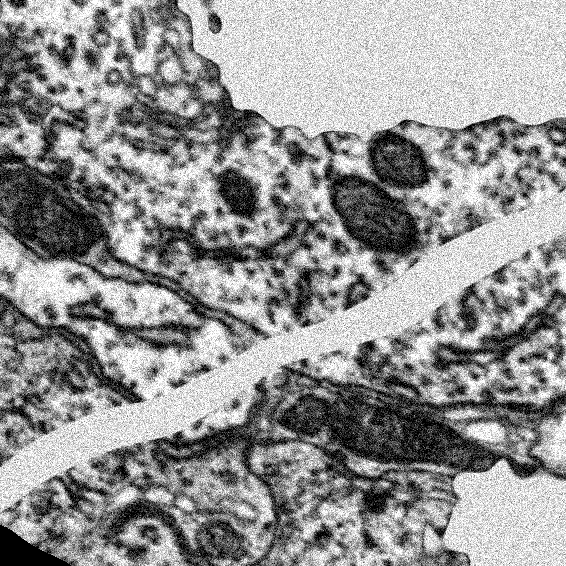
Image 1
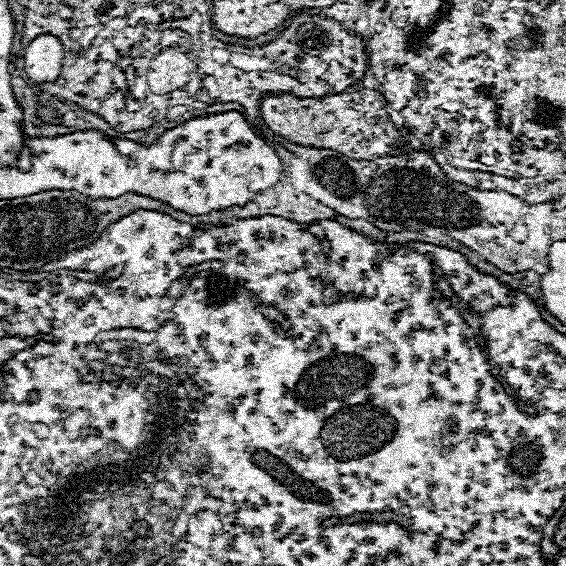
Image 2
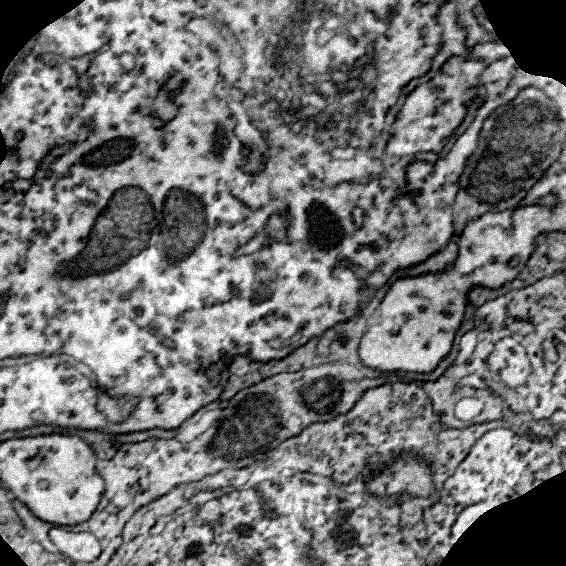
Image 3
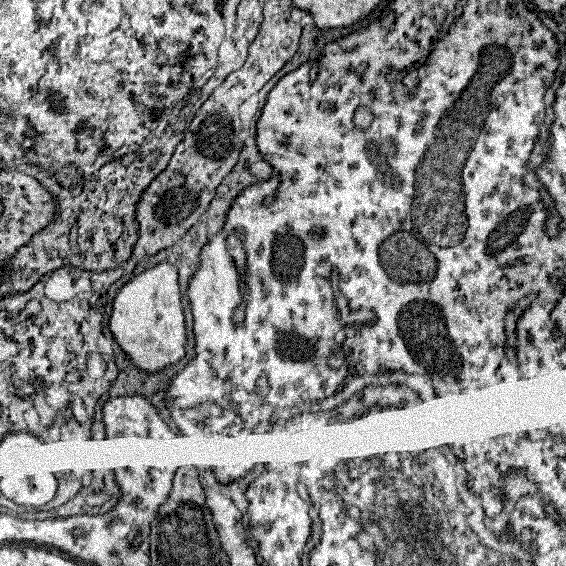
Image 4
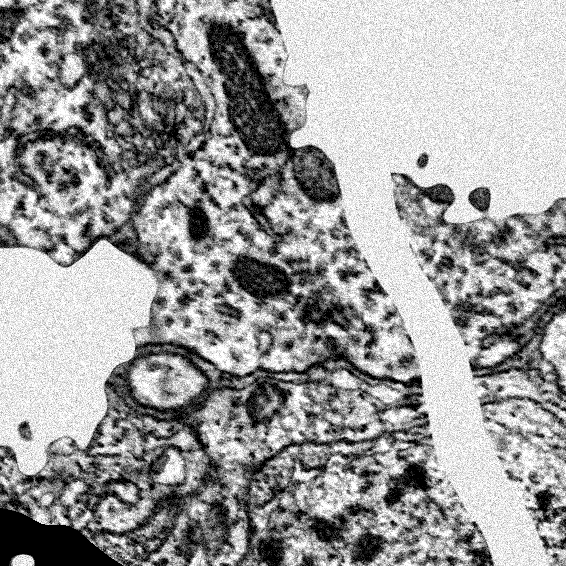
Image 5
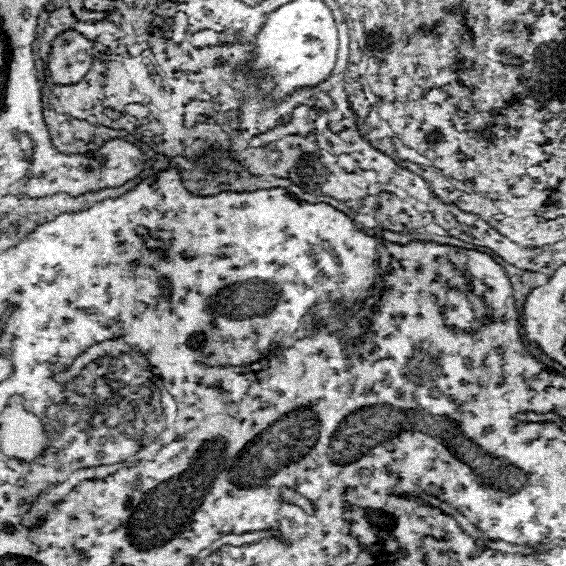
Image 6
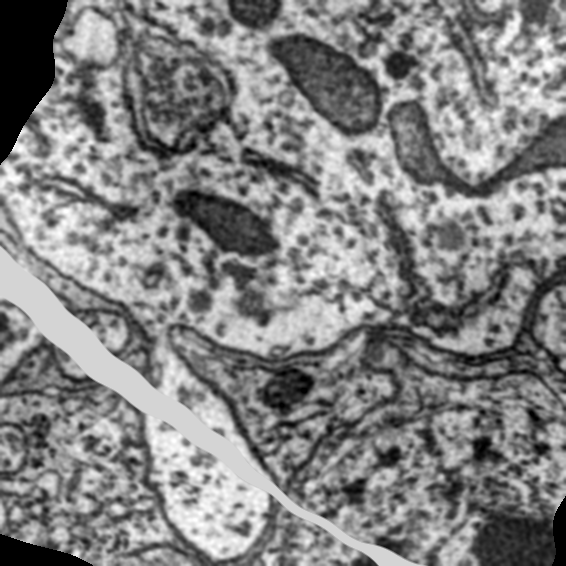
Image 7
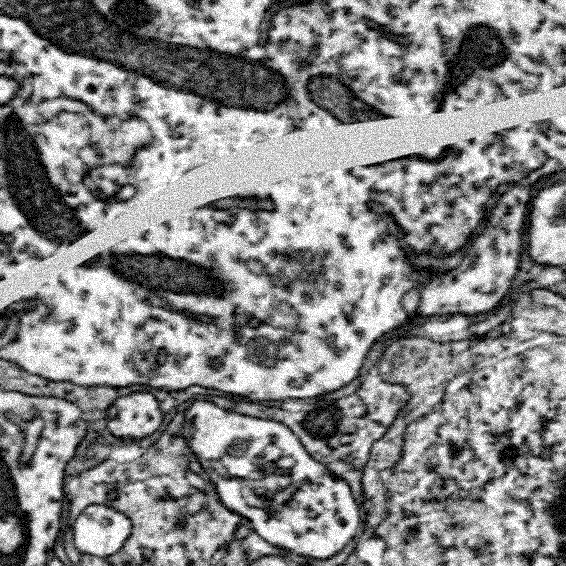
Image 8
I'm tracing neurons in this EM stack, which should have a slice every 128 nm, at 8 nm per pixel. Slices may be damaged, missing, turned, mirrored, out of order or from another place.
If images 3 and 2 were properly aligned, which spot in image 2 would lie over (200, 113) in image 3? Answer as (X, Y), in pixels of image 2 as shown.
(229, 464)

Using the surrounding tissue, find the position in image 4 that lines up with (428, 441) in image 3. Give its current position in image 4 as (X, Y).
(67, 241)

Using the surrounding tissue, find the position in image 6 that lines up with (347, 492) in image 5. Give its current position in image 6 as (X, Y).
(432, 123)

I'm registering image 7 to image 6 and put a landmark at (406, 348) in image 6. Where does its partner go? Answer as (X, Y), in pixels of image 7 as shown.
(428, 249)

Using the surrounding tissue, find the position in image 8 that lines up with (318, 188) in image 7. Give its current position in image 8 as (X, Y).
(284, 220)

